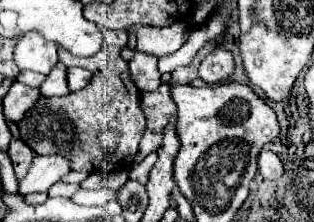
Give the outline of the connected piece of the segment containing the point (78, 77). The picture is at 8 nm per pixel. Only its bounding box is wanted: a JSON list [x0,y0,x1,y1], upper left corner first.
[67,67,93,91]

